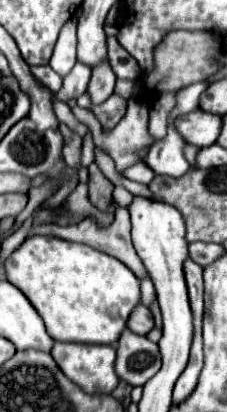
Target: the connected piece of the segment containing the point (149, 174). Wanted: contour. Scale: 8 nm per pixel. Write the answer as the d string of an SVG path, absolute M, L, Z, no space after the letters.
M142 160L136 162L134 166L128 166L122 174L124 174L126 178L134 180L134 182L140 182L140 184L148 184L148 182L154 178L154 170L152 170L148 164L144 164Z

